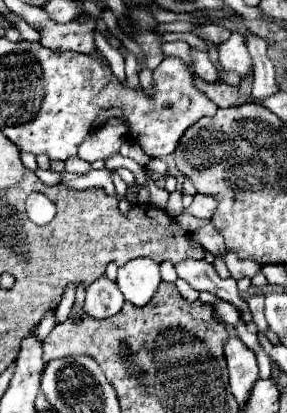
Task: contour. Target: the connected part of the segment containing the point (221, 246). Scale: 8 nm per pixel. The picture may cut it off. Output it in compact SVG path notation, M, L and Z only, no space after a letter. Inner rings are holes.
M207 223L207 225L199 227L199 229L195 231L195 235L197 235L197 239L201 241L201 245L203 245L207 251L211 251L213 255L215 255L215 253L225 253L225 243L223 243L223 237L221 237L221 231L219 231L213 223Z

